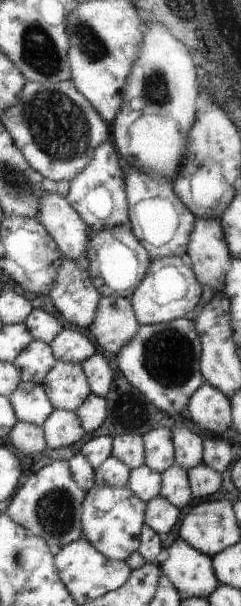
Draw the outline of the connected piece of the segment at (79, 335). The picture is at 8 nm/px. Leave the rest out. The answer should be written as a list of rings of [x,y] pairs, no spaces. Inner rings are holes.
[[[64,324],[62,330],[52,341],[51,347],[57,361],[65,361],[65,363],[83,364],[95,354],[95,345],[91,341],[90,333],[81,329],[75,331],[67,324]]]

